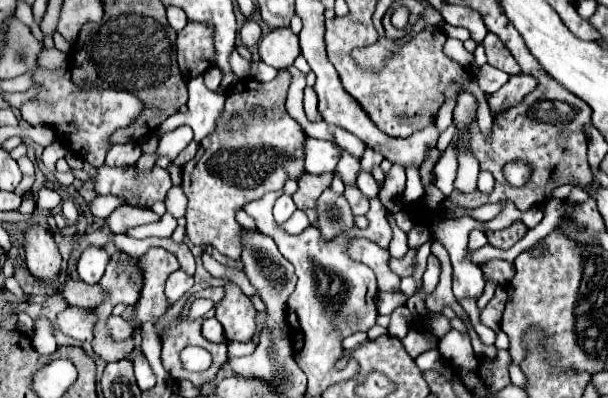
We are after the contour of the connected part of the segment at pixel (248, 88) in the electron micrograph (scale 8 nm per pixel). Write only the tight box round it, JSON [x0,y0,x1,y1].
[183,70,305,260]

